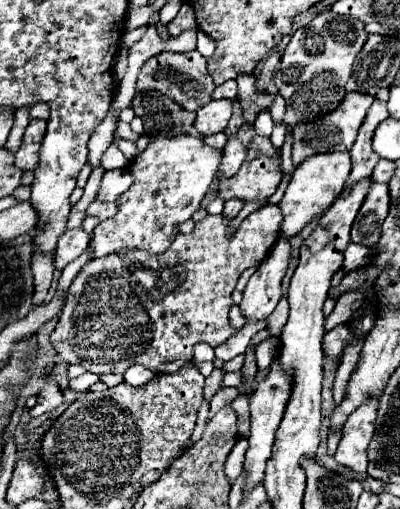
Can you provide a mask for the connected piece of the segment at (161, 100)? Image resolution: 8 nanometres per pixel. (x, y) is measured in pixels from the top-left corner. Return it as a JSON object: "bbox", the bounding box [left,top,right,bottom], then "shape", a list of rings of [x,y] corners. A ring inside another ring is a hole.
{"bbox":[131,92,195,140],"shape":[[[161,92],[137,94],[131,102],[131,108],[135,110],[135,116],[143,120],[145,136],[149,140],[187,134],[195,122],[195,112],[185,110]]]}

